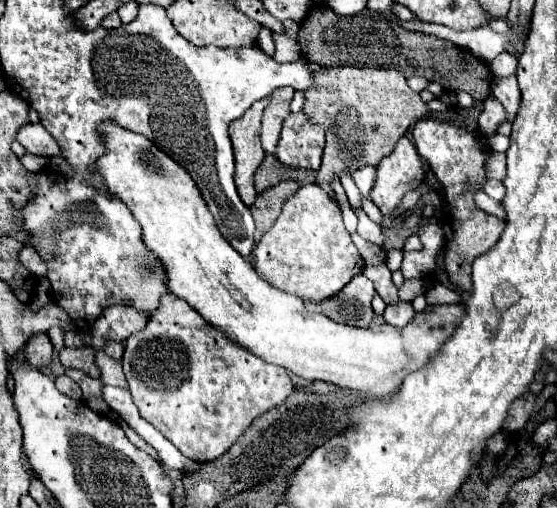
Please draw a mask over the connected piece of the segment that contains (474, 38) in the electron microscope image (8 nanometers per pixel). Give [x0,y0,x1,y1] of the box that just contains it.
[398,20,512,62]

